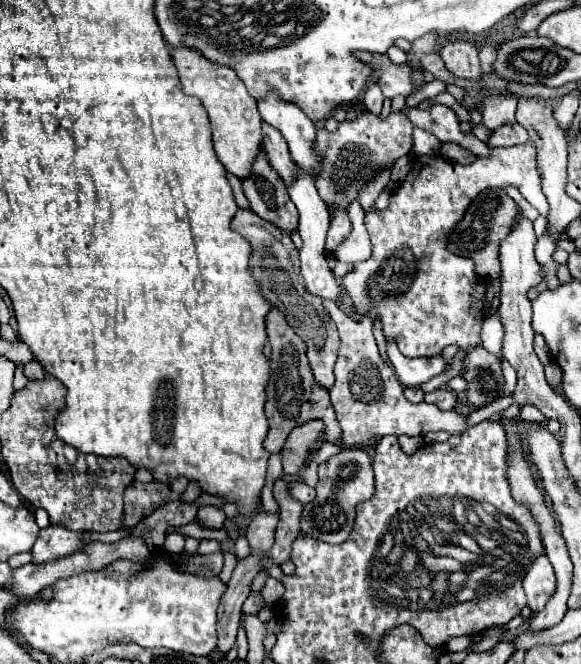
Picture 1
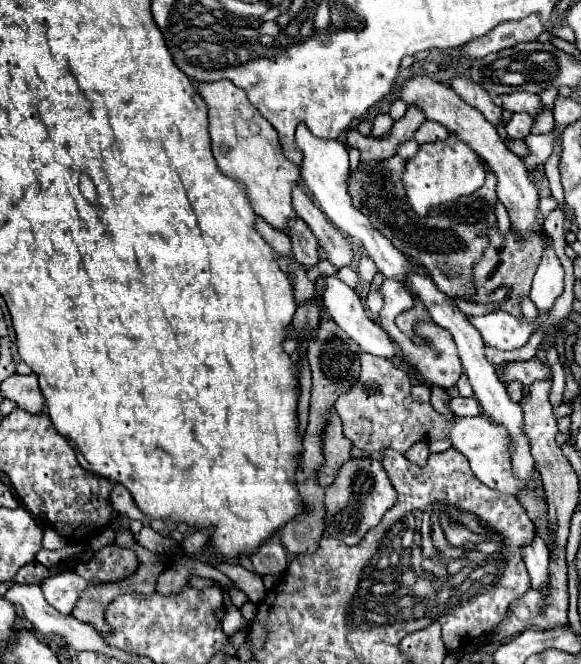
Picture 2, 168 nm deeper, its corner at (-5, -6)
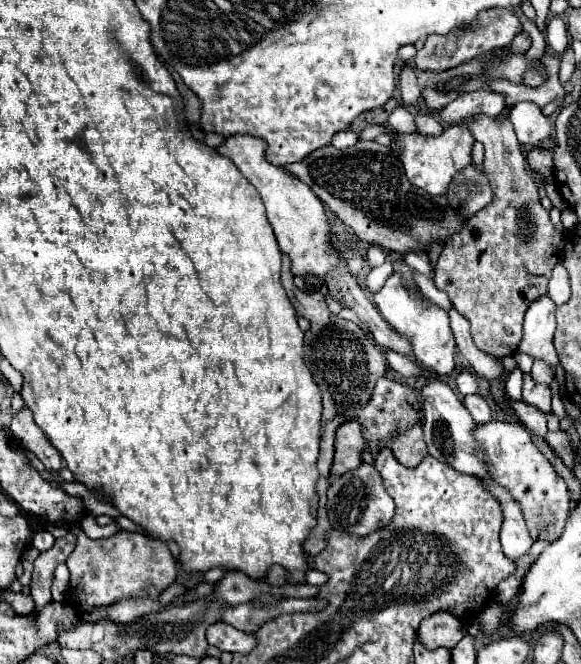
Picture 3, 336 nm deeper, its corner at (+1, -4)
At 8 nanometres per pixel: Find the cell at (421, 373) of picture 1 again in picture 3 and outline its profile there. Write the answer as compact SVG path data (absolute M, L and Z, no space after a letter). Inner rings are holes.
M391 274L387 278L387 282L383 284L383 288L373 294L373 300L375 300L381 316L389 322L389 326L411 340L413 354L425 368L433 370L441 378L449 376L455 370L453 332L449 328L449 316L445 310L441 310L441 306L431 304L425 296L417 298L417 296L409 294L409 290L405 290L405 284L401 282L399 274ZM413 302L423 302L423 312Z

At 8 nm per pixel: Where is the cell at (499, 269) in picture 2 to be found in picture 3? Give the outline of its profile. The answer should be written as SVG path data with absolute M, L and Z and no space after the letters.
M479 114L467 118L471 132L475 134L475 140L483 142L485 146L485 160L483 170L487 178L491 180L491 188L495 192L493 202L481 210L477 216L473 216L457 234L449 236L445 242L445 248L437 260L433 282L439 290L443 290L457 308L459 314L463 314L471 322L471 336L473 342L479 346L479 350L485 350L487 354L493 354L495 358L513 356L517 352L521 330L523 330L523 316L531 302L547 294L547 282L551 278L553 266L561 260L563 254L563 236L555 230L549 212L543 210L537 194L537 184L527 172L525 158L521 154L521 144L515 138L513 126L507 120L495 122L495 118Z

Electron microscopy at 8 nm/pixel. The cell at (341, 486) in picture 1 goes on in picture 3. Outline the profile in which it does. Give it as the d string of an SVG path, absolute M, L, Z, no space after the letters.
M361 464L355 470L345 472L341 478L337 478L327 492L327 512L329 512L329 522L335 530L357 534L357 536L367 536L377 532L383 526L389 526L395 514L395 502L387 494L381 474L375 470L371 464Z

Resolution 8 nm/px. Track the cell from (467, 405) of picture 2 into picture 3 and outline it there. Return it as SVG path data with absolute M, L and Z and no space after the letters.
M479 394L465 396L463 404L471 412L471 416L475 418L477 424L485 424L485 422L491 420L491 406L489 406L489 402L483 396L479 396Z

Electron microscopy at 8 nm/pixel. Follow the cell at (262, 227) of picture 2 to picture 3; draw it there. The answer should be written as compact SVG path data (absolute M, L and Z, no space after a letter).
M283 256L281 282L283 282L283 288L287 290L287 296L293 304L293 308L297 310L297 314L311 320L311 328L305 332L305 352L303 354L305 354L307 368L311 370L315 382L319 384L319 388L323 392L323 418L321 418L323 440L321 440L321 452L319 452L319 460L317 460L317 468L321 470L321 476L317 482L317 494L321 496L319 512L317 512L319 524L311 530L311 534L305 542L305 552L309 556L317 556L317 554L321 554L321 550L325 550L325 546L327 546L325 536L331 530L329 520L327 520L327 512L325 512L325 494L329 488L329 470L331 470L333 454L335 454L335 432L345 420L353 420L357 416L357 410L361 410L361 406L365 406L365 402L369 402L375 382L379 378L383 378L387 372L387 362L385 362L383 350L357 324L333 316L325 304L325 298L315 298L315 294L301 292L293 284L293 274L289 272L289 258L287 256Z

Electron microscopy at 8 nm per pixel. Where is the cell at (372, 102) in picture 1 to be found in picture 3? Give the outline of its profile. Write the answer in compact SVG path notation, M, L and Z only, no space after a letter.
M399 106L397 110L393 110L391 112L391 116L389 116L389 124L391 124L391 128L393 130L397 130L397 132L405 132L405 134L415 134L417 132L417 124L415 124L415 120L413 120L413 116L403 108L403 106Z

